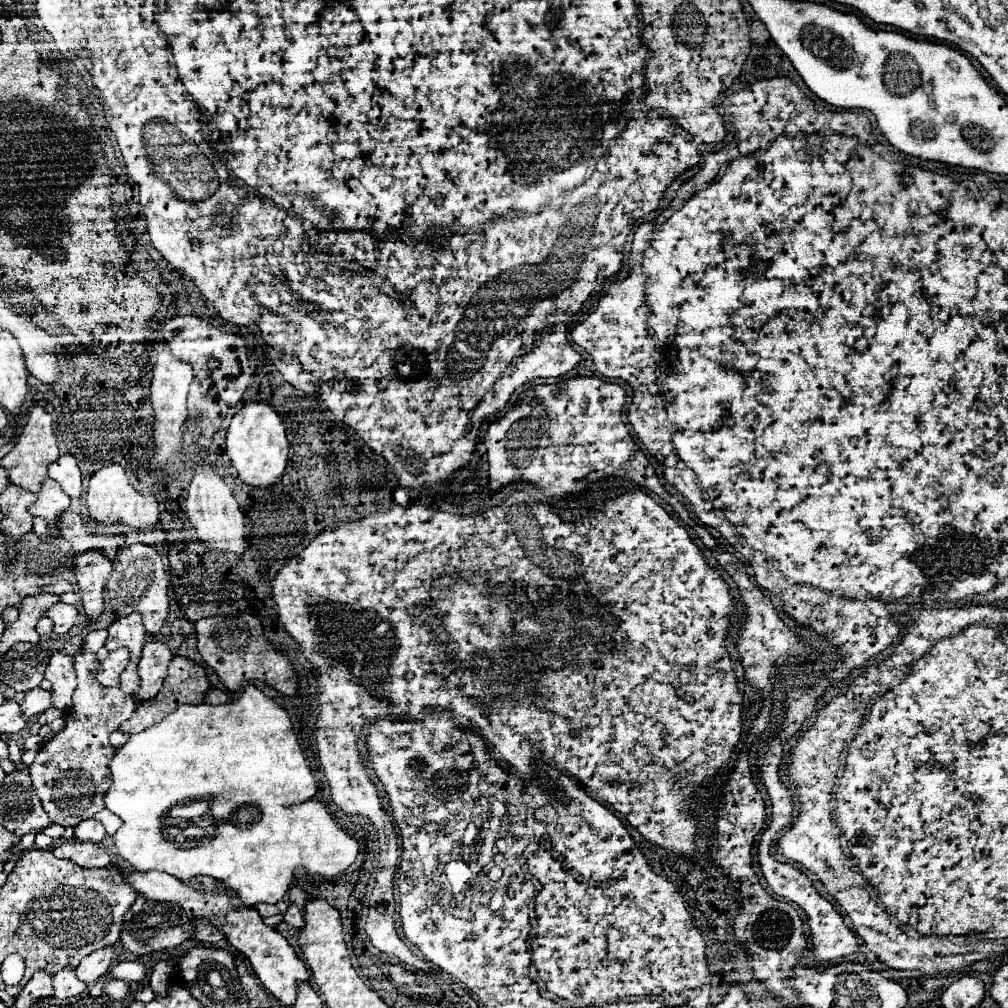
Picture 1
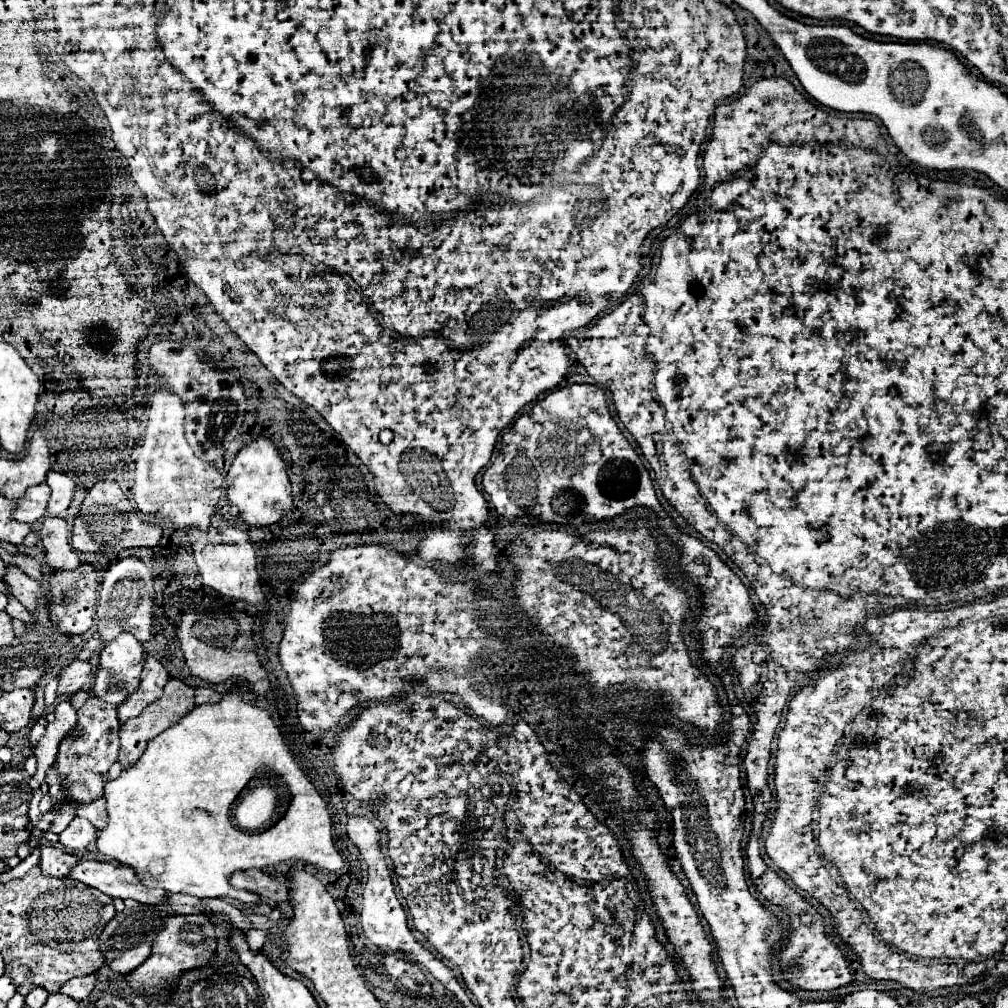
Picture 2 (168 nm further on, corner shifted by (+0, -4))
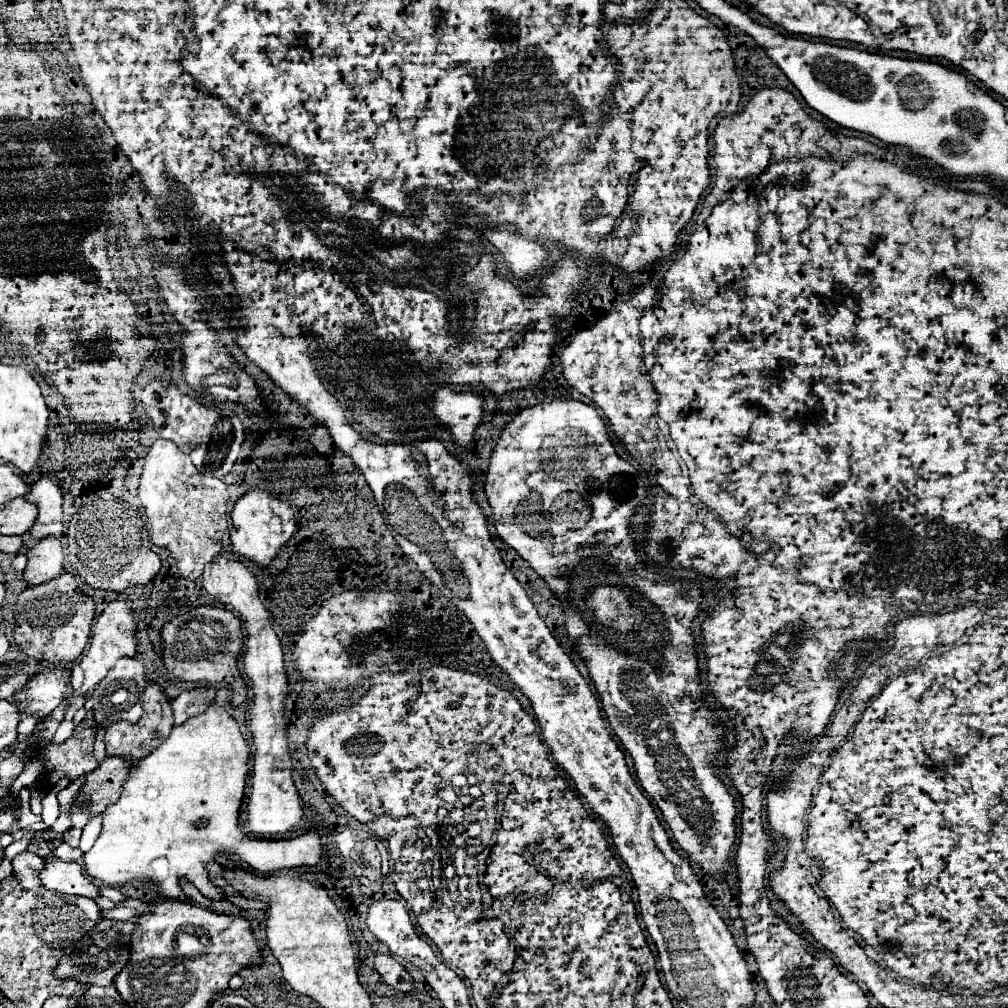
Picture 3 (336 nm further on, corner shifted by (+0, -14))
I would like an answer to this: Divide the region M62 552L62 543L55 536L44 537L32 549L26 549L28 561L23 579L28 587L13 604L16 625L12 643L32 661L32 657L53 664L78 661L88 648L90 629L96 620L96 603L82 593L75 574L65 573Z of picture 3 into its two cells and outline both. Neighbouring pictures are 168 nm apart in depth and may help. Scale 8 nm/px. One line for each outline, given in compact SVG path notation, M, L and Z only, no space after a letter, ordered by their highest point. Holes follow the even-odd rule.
M55 536L40 539L32 549L26 549L28 557L23 579L28 586L50 582L64 571L64 553L60 539Z
M63 573L57 579L41 585L28 586L13 604L16 625L12 643L25 657L53 664L76 662L86 652L91 638L91 626L96 620L96 603L82 593L75 574Z

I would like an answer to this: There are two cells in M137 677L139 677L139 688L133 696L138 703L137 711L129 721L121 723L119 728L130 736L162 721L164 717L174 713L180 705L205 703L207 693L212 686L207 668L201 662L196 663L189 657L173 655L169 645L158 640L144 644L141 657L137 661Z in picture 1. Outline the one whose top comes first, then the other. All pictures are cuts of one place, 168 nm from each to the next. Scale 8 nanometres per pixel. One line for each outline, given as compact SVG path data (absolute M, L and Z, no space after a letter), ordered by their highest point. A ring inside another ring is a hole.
M153 640L144 644L141 657L137 661L139 688L133 696L137 703L153 699L160 692L168 672L170 660L174 656L169 645L162 641Z
M176 655L170 660L168 672L166 678L164 678L164 684L160 692L153 699L138 703L135 714L129 718L129 721L126 720L124 723L121 723L119 729L127 735L132 736L162 721L164 717L174 713L180 705L205 703L211 686L207 668L201 662L196 663L196 661L193 661L189 657Z

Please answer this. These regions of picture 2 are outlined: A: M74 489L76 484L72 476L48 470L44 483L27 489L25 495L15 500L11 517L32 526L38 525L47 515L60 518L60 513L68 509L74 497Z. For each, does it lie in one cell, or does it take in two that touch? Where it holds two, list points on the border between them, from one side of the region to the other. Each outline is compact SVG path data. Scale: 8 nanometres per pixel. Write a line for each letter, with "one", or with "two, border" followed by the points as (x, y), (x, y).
A: two, border (46, 482), (50, 490), (46, 506), (48, 514)

